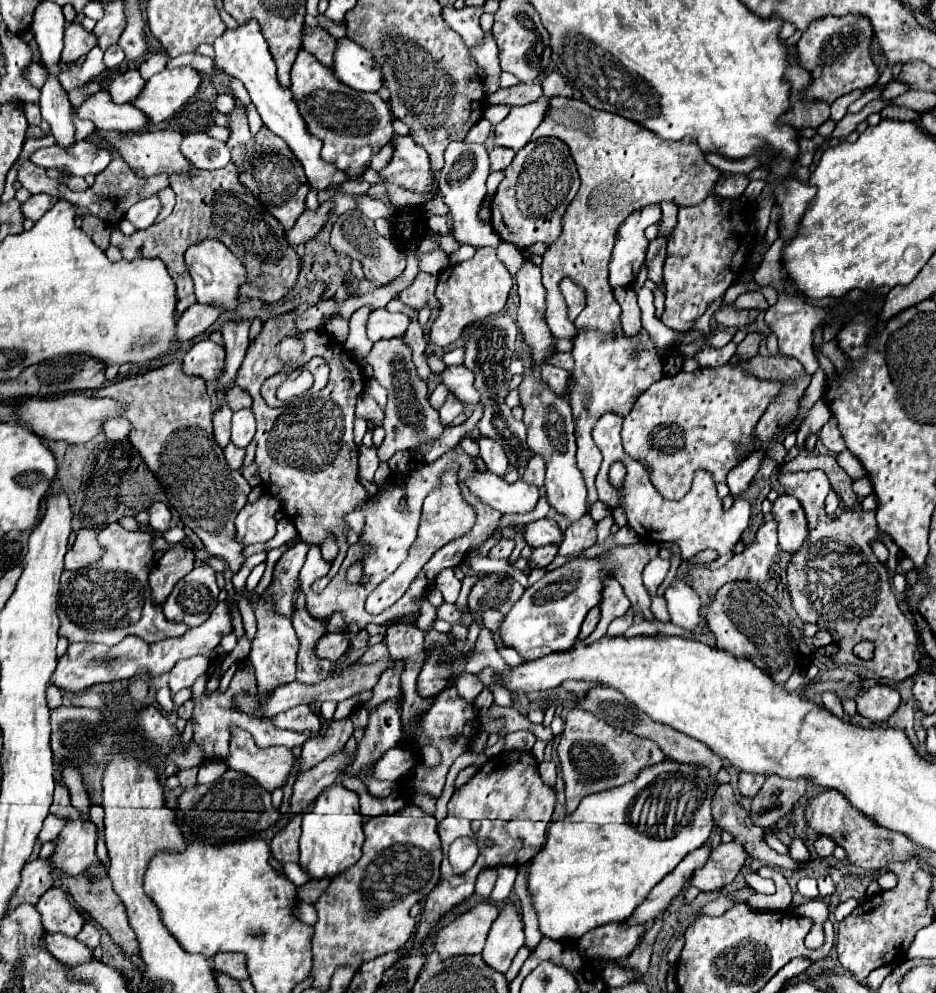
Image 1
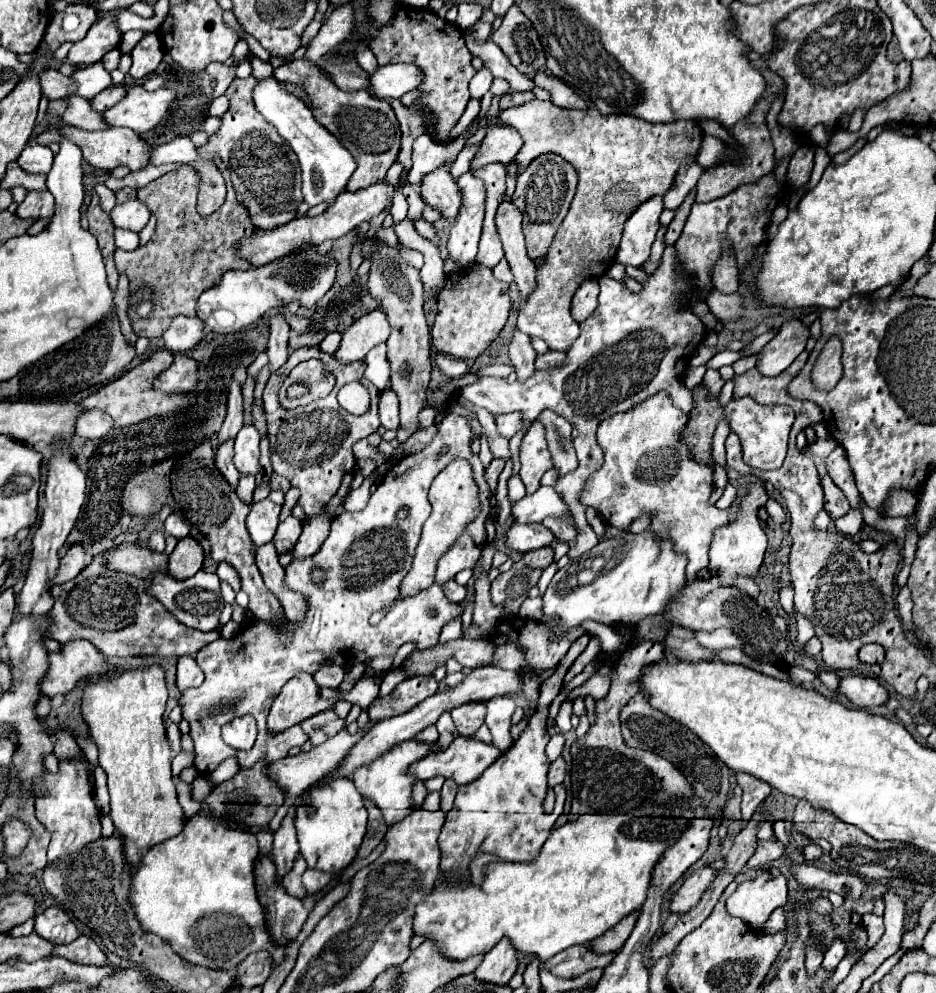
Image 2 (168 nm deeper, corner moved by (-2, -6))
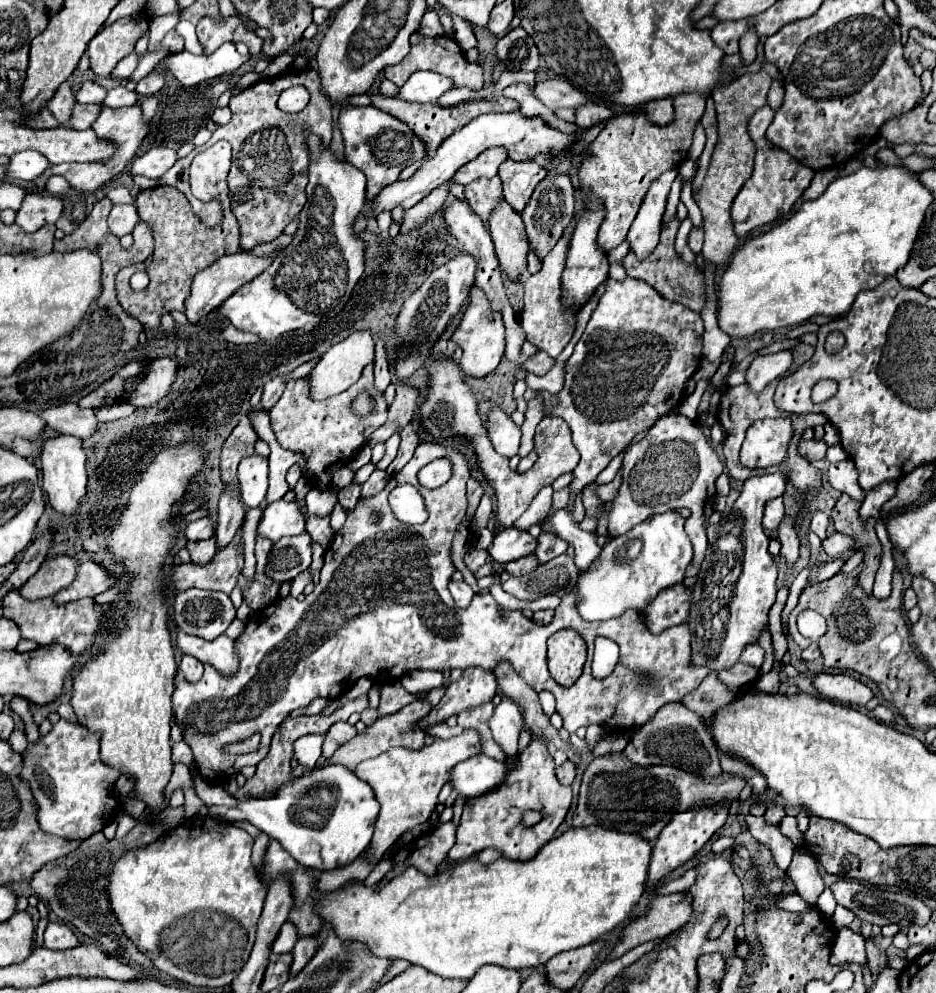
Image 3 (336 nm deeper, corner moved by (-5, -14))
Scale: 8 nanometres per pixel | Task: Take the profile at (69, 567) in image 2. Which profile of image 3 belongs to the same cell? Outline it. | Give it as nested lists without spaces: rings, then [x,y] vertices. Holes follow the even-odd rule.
[[[55,556],[47,562],[43,562],[41,568],[37,570],[37,574],[31,576],[31,580],[27,584],[23,584],[23,588],[19,592],[23,592],[23,596],[27,596],[29,600],[55,596],[59,590],[67,588],[75,580],[77,568],[79,568],[77,558]]]

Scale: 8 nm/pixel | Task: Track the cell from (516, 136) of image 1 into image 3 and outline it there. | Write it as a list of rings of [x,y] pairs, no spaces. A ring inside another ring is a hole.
[[[499,146],[499,148],[487,148],[483,150],[475,160],[467,162],[463,168],[459,168],[459,172],[455,174],[455,182],[459,184],[469,184],[477,178],[491,178],[497,174],[499,166],[507,160],[507,152]]]

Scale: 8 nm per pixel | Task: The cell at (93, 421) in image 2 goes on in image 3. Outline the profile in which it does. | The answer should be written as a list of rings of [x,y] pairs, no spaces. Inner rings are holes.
[[[59,404],[41,412],[45,424],[59,434],[69,434],[79,440],[87,440],[97,432],[99,420],[93,410],[81,408],[77,404]]]

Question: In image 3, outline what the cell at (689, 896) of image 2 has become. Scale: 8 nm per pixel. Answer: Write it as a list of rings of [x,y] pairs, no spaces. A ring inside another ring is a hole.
[[[675,892],[667,896],[657,896],[651,900],[649,910],[643,918],[633,920],[621,934],[619,942],[615,944],[613,952],[609,958],[617,958],[625,954],[627,950],[655,940],[655,938],[665,938],[667,934],[675,932],[683,924],[689,922],[691,916],[691,894],[689,892]]]

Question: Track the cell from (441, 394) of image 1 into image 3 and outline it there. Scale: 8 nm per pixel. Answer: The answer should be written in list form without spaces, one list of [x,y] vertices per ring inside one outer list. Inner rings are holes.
[[[409,422],[399,434],[401,434],[401,446],[399,446],[399,452],[397,452],[395,460],[387,468],[387,474],[389,476],[395,476],[395,472],[399,472],[413,458],[415,448],[421,444],[421,438],[419,438],[413,422]]]

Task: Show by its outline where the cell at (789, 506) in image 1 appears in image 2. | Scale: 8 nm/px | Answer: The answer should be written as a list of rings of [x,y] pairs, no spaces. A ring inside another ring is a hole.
[[[768,500],[766,502],[766,512],[768,512],[768,516],[776,522],[776,524],[784,524],[784,520],[786,520],[786,512],[784,512],[784,508],[776,502],[776,500]]]

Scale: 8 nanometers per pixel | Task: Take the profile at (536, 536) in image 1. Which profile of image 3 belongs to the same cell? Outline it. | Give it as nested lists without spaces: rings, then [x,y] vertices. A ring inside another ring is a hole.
[[[505,528],[493,538],[493,544],[489,546],[487,552],[495,562],[507,564],[511,560],[519,560],[523,556],[533,554],[535,548],[537,540],[529,532],[517,528]]]

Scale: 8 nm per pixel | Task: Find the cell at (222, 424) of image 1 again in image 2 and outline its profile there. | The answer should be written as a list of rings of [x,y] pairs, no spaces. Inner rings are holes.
[[[228,440],[224,442],[222,446],[218,446],[218,452],[216,452],[216,468],[220,470],[222,476],[226,476],[228,484],[232,484],[234,488],[238,486],[238,478],[240,478],[240,472],[236,472],[236,466],[232,462],[232,456],[234,456],[234,442]]]

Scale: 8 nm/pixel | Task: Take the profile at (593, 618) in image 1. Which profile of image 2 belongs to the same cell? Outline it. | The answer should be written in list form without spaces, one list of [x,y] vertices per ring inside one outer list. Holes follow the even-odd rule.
[[[580,636],[566,656],[558,662],[556,670],[542,682],[540,688],[540,700],[538,700],[538,712],[528,720],[528,726],[522,730],[520,738],[512,744],[508,752],[504,752],[484,776],[478,780],[458,786],[458,794],[454,800],[454,808],[448,812],[446,824],[440,832],[440,852],[442,862],[440,870],[444,876],[450,878],[468,878],[468,864],[478,852],[490,852],[498,858],[504,858],[506,862],[530,862],[538,856],[540,848],[544,846],[546,838],[550,836],[550,830],[556,822],[556,818],[562,814],[566,788],[560,784],[556,786],[556,806],[550,814],[544,814],[542,802],[548,792],[548,780],[546,772],[550,768],[550,760],[546,758],[546,744],[550,740],[546,732],[546,720],[548,720],[548,706],[550,702],[560,694],[564,676],[572,662],[584,652],[590,638]]]

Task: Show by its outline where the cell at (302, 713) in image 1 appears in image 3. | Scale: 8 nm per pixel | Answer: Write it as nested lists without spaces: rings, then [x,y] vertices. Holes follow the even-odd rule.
[[[337,722],[333,724],[327,734],[325,734],[325,742],[323,742],[323,756],[329,758],[341,744],[345,744],[347,740],[351,740],[357,734],[355,726],[347,724],[347,722]]]

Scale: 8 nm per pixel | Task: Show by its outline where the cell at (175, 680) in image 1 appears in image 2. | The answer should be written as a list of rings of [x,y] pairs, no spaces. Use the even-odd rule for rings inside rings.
[[[180,656],[178,658],[178,690],[184,692],[186,688],[200,686],[204,682],[204,672],[200,672],[200,666],[196,664],[194,656]]]

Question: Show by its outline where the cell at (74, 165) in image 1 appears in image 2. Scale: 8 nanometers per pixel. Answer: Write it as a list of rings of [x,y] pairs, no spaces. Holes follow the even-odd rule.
[[[28,144],[20,156],[16,158],[16,162],[20,164],[20,168],[24,168],[30,174],[48,174],[52,168],[52,150],[48,146],[40,146],[40,144]]]

